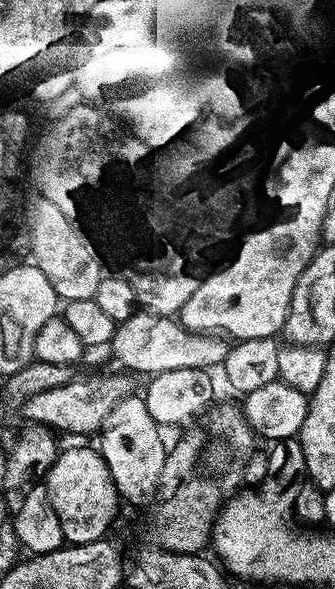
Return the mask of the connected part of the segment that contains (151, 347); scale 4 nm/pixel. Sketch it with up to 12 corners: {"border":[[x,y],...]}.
{"border":[[136,310],[109,351],[130,372],[215,369],[231,345]]}

